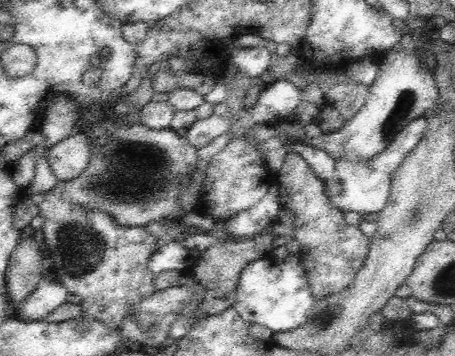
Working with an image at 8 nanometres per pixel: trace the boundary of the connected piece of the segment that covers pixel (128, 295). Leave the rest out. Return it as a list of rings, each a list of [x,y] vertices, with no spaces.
[[[58,187],[31,199],[45,220],[42,231],[58,281],[70,294],[80,297],[83,316],[96,319],[106,327],[119,328],[128,317],[130,307],[156,291],[147,264],[158,249],[158,235],[148,232],[146,225],[134,229],[120,226],[104,211],[74,207],[64,199]]]

